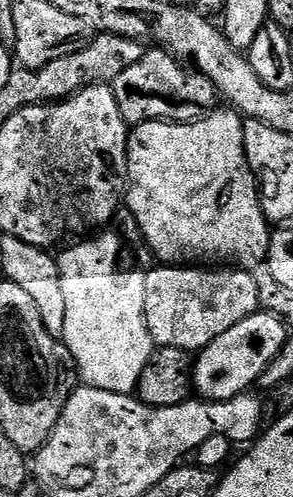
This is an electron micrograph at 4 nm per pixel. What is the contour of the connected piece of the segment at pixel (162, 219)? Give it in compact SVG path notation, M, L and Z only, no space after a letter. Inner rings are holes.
M213 110L203 118L192 121L191 124L179 122L165 122L162 120L151 120L145 124L135 125L128 134L128 155L126 157L126 168L128 164L128 196L126 192L126 208L132 211L148 248L157 256L159 263L164 266L223 266L226 268L242 268L245 270L256 270L268 259L268 247L270 246L270 221L264 217L264 211L260 205L260 193L256 183L256 177L250 170L248 160L244 156L244 120L239 112L227 110L220 112Z

